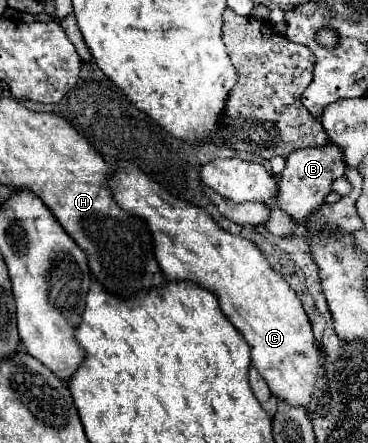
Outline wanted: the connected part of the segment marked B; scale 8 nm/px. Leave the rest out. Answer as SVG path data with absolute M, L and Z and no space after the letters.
M327 143L321 149L301 149L291 153L285 159L285 169L281 173L281 191L279 191L279 207L285 209L291 219L305 221L311 211L323 205L325 195L331 193L331 183L343 177L345 167L341 161L341 153L333 143Z

